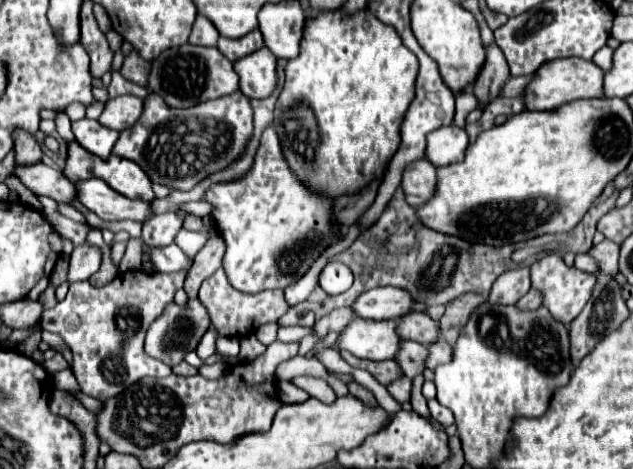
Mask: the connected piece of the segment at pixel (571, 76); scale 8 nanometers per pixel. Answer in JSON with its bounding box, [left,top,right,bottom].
[524,59,604,111]

